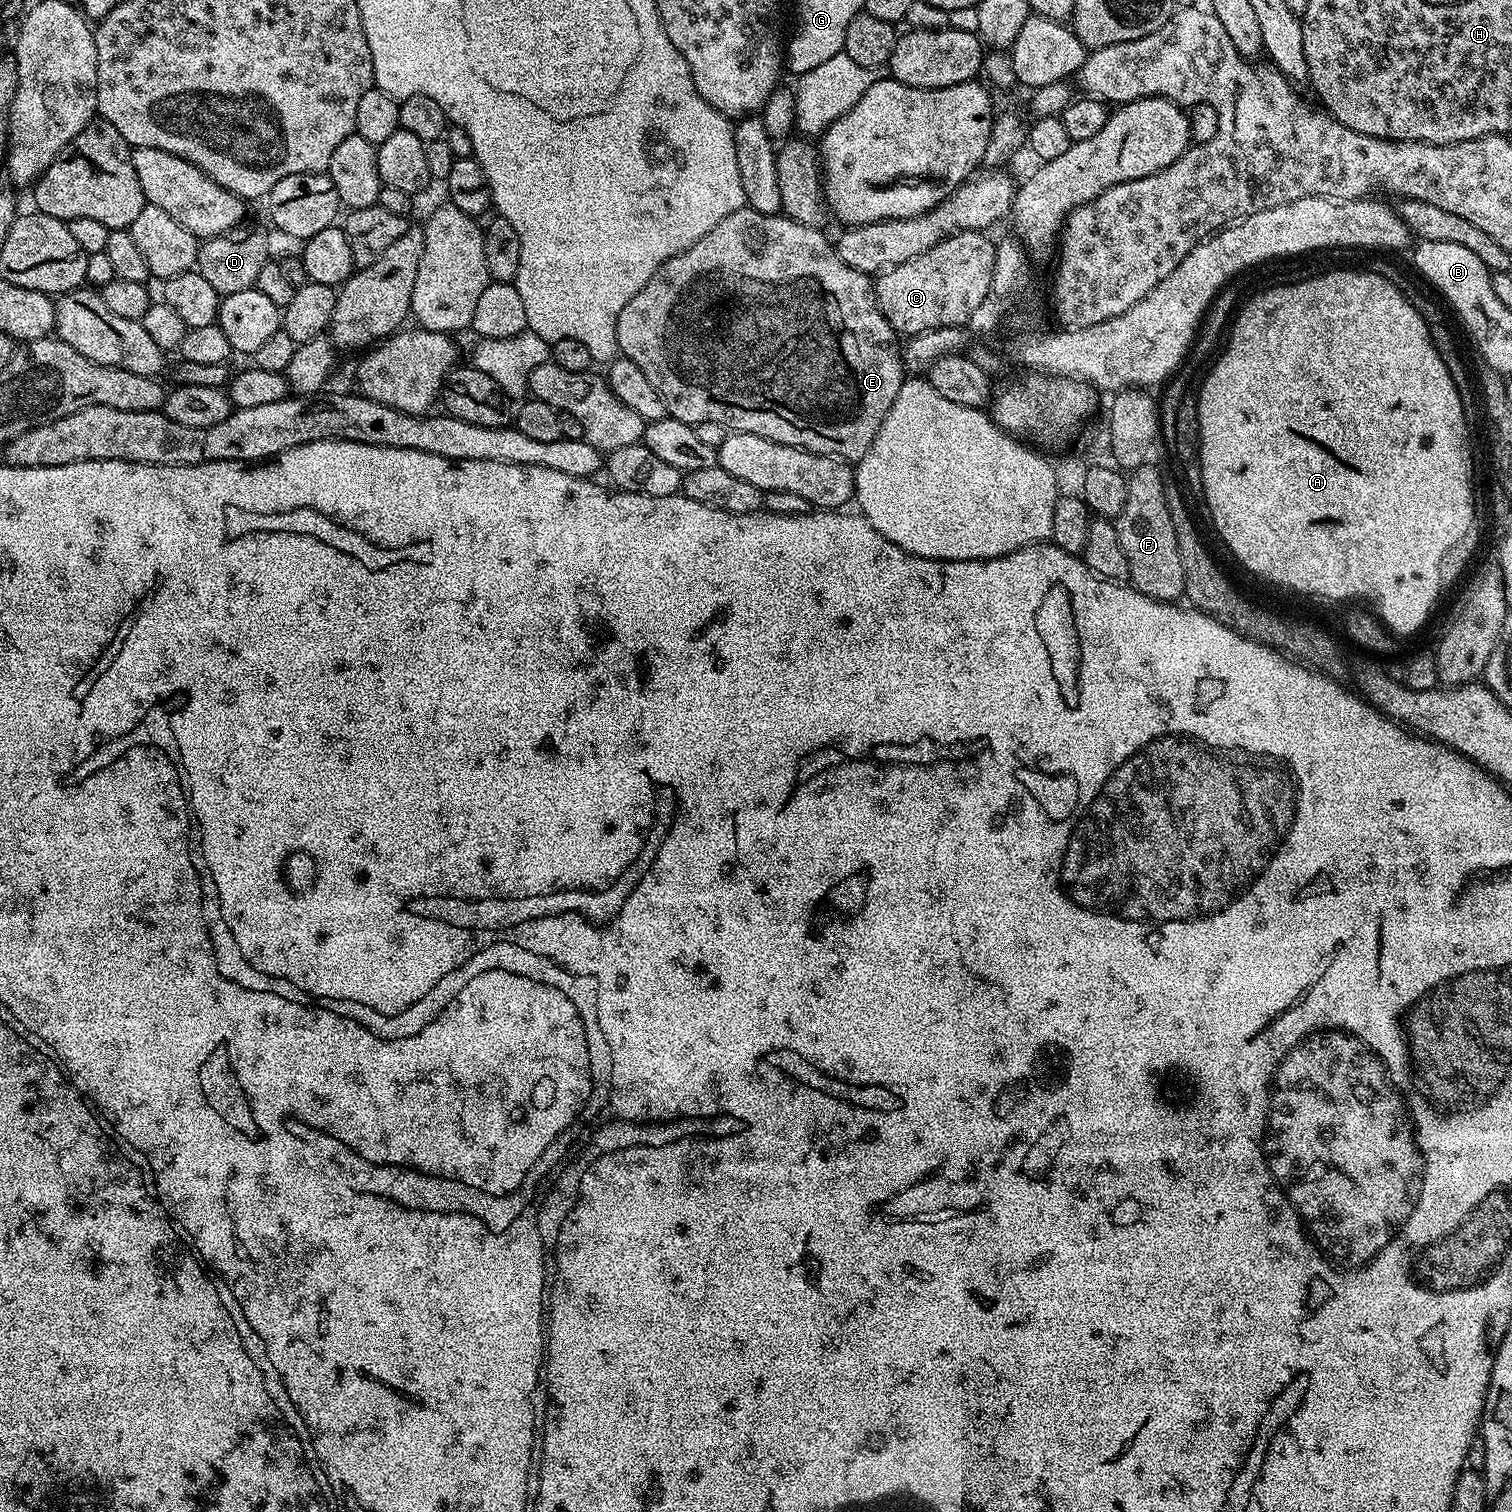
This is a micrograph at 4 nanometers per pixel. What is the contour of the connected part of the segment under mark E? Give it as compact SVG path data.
M745 206L739 208L734 214L722 218L722 222L718 222L718 226L714 226L714 230L710 230L710 234L703 236L694 246L688 248L682 254L678 254L674 258L667 260L650 278L650 282L646 282L646 286L642 286L642 290L638 290L638 294L634 298L630 298L630 302L626 303L625 308L618 314L617 346L623 356L633 360L638 366L638 370L642 370L642 374L646 374L646 378L650 378L650 386L654 386L654 390L658 390L658 394L662 394L662 398L668 407L669 416L673 416L675 420L681 420L693 426L703 420L718 422L732 432L758 434L767 440L782 442L786 446L794 446L795 448L805 448L807 452L817 452L823 456L834 456L836 459L845 462L859 462L868 453L870 446L874 442L874 438L878 434L878 430L882 426L882 422L886 418L886 414L890 410L890 406L894 406L894 398L898 398L898 390L906 379L902 348L899 343L896 345L896 339L898 339L897 331L892 328L890 322L883 316L883 312L879 308L873 277L869 273L859 272L850 266L846 266L846 262L842 262L839 254L836 253L833 241L831 239L828 241L823 236L824 234L821 229L799 224L797 220L791 220L786 215L777 214L771 216L770 214L758 214L753 208Z

